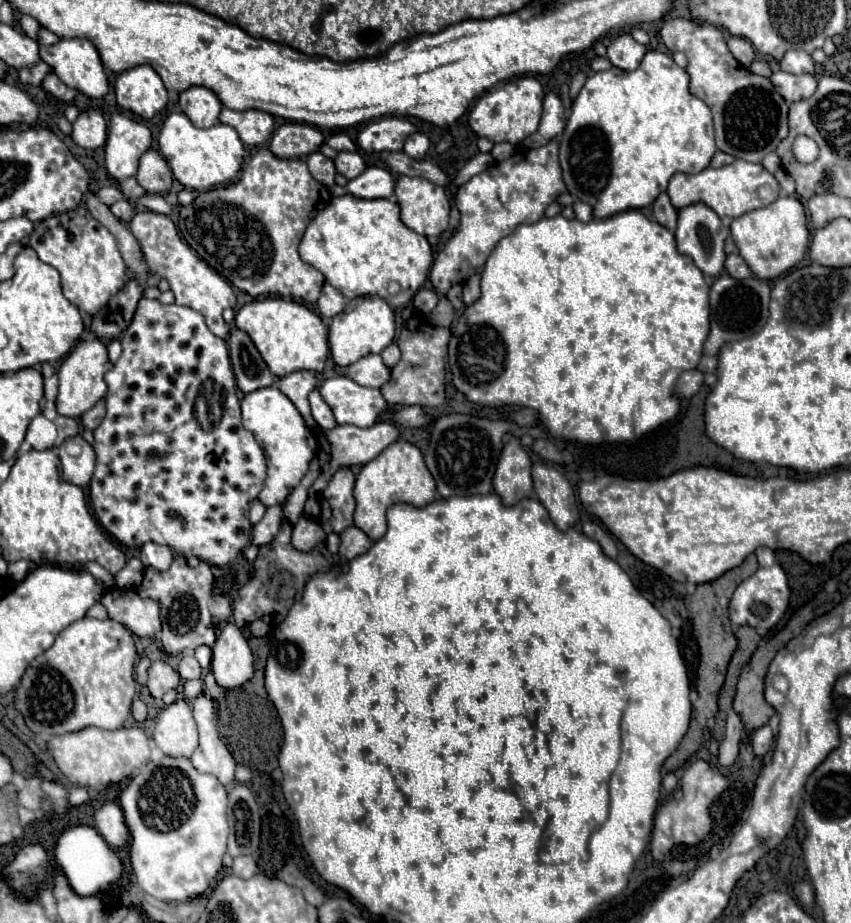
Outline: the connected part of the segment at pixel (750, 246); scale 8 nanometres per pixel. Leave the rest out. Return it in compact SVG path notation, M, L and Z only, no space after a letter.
M782 196L766 208L756 208L734 218L730 224L730 236L740 256L748 262L750 270L762 280L778 278L780 274L796 266L804 258L810 242L810 232L806 228L806 212L796 196Z

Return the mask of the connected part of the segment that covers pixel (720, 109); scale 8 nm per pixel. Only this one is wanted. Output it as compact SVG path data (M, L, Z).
M672 18L664 22L660 36L672 52L684 52L688 56L686 72L690 74L690 92L698 96L702 102L706 102L712 110L712 116L716 122L716 148L726 154L732 154L734 158L742 158L748 162L760 162L766 154L774 152L776 146L788 136L788 104L776 92L770 78L758 76L750 72L748 68L740 66L740 62L732 56L732 52L726 46L724 30L706 22L690 22L684 18Z

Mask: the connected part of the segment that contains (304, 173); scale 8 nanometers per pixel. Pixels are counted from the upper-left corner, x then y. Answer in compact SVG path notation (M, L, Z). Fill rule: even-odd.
M260 148L238 182L200 192L192 204L182 206L178 230L218 274L252 298L280 296L314 304L324 274L302 262L298 244L320 200L320 188L322 184L312 178L302 158L284 160Z

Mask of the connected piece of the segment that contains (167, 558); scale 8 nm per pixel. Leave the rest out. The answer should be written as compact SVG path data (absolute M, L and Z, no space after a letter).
M148 542L142 546L142 554L140 560L144 562L144 566L156 568L156 570L168 570L168 566L172 564L174 556L172 550L168 546L156 544L156 542Z

